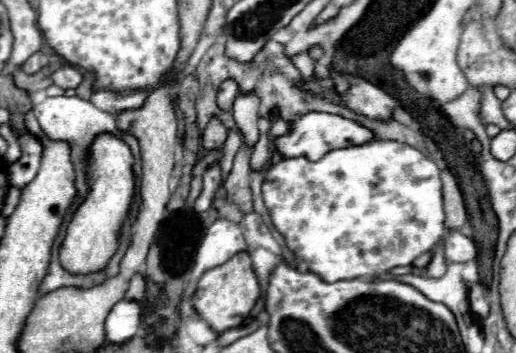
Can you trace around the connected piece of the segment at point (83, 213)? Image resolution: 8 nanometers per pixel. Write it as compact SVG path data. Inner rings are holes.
M98 135L90 147L88 183L90 193L84 203L76 209L66 237L60 245L60 263L70 273L90 273L102 269L118 247L118 231L128 213L134 195L134 173L130 147L116 135Z

